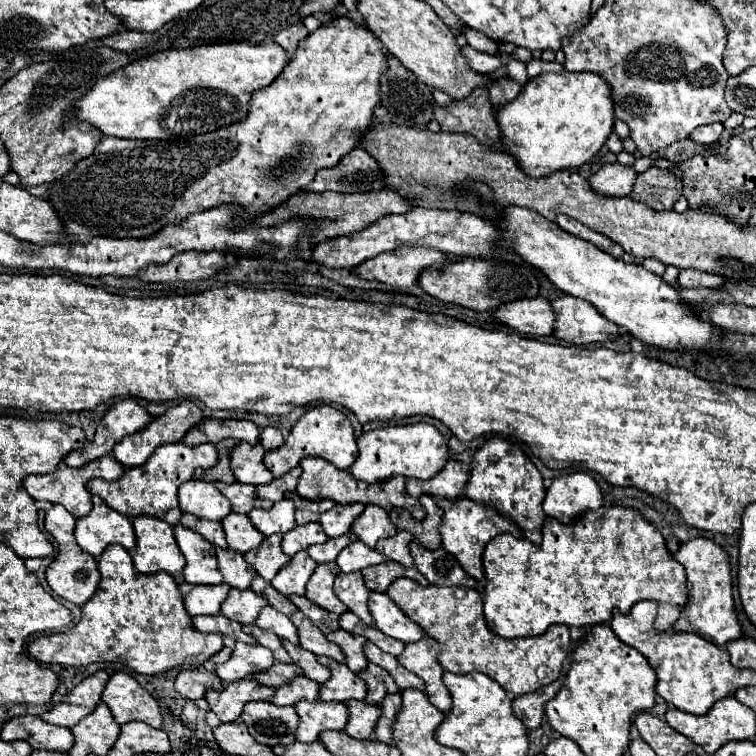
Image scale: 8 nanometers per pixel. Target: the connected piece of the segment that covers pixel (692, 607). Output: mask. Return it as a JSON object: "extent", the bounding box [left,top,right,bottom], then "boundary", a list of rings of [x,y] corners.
{"extent":[673,538,741,646],"boundary":[[[693,538],[679,546],[673,558],[685,566],[687,572],[687,590],[689,598],[681,610],[679,620],[673,624],[675,632],[693,632],[703,638],[709,638],[717,646],[725,646],[731,640],[741,638],[741,626],[737,622],[737,612],[733,604],[733,584],[727,552],[707,538]]]}

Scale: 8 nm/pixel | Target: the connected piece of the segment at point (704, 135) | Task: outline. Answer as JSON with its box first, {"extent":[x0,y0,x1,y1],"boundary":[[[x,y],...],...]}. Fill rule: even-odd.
{"extent":[689,124,723,146],"boundary":[[[707,124],[707,126],[699,126],[699,130],[693,130],[689,138],[697,144],[709,146],[709,144],[719,140],[721,132],[723,132],[723,124]]]}

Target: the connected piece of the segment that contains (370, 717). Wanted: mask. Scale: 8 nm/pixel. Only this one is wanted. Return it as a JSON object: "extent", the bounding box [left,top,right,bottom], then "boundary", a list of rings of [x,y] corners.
{"extent":[345,700,379,740],"boundary":[[[349,700],[345,704],[349,708],[349,720],[345,732],[357,740],[371,738],[371,730],[375,730],[375,718],[379,718],[379,708],[359,700]]]}

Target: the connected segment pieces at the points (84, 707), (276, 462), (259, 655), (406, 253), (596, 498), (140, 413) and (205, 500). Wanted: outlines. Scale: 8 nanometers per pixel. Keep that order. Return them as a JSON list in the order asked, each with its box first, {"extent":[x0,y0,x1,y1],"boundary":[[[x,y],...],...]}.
[{"extent":[41,670,109,728],"boundary":[[[97,670],[95,674],[87,676],[83,682],[79,682],[57,706],[43,712],[41,718],[49,724],[73,728],[79,720],[83,720],[87,714],[91,714],[97,704],[101,702],[101,692],[109,680],[109,674],[105,670]]]},{"extent":[265,404,357,478],"boundary":[[[319,404],[311,410],[307,410],[293,426],[291,434],[287,436],[287,440],[283,442],[283,446],[271,450],[265,454],[265,466],[269,468],[269,472],[277,478],[287,474],[291,468],[295,468],[299,464],[301,458],[305,456],[317,456],[323,458],[331,464],[335,464],[337,468],[349,468],[355,458],[357,458],[357,442],[355,442],[355,434],[353,434],[353,426],[347,420],[347,416],[343,412],[339,412],[337,408],[329,406],[329,404]]]},{"extent":[215,642,275,682],"boundary":[[[235,642],[235,648],[231,652],[231,658],[223,664],[217,664],[215,674],[223,680],[223,682],[233,682],[233,680],[241,680],[241,678],[249,678],[255,672],[267,670],[275,660],[271,658],[271,650],[255,644],[243,644],[243,642]]]},{"extent":[355,246,445,288],"boundary":[[[401,246],[391,252],[383,252],[355,268],[355,274],[363,280],[377,280],[389,286],[409,288],[417,284],[417,276],[427,266],[445,262],[445,254],[431,248]]]},{"extent":[543,472,603,524],"boundary":[[[573,472],[553,480],[543,500],[543,510],[549,518],[571,524],[585,512],[597,510],[601,504],[603,496],[593,476],[587,472]]]},{"extent":[65,398,151,468],"boundary":[[[131,398],[119,400],[107,410],[103,420],[99,422],[93,442],[83,446],[81,450],[69,452],[65,456],[65,464],[71,468],[79,468],[99,456],[111,454],[117,442],[121,442],[127,434],[143,430],[143,426],[147,426],[149,422],[151,422],[149,412],[143,406],[139,406],[135,400]]]},{"extent":[179,478,231,520],"boundary":[[[195,478],[179,486],[179,508],[181,512],[189,512],[207,520],[223,520],[231,512],[227,498],[215,490],[215,484]]]}]

